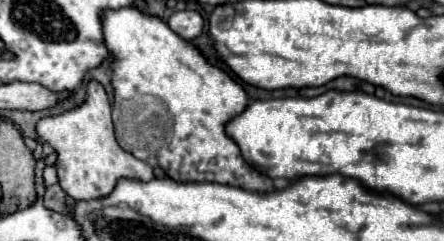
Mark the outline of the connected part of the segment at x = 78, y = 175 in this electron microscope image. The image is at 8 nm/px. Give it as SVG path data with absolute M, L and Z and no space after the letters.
M89 81L83 105L53 115L43 117L35 125L37 135L41 141L49 143L57 151L57 175L63 191L73 199L97 199L101 195L109 195L119 177L151 181L153 169L143 163L141 159L133 157L131 153L123 151L113 135L113 121L111 121L111 105L109 97L101 83Z

